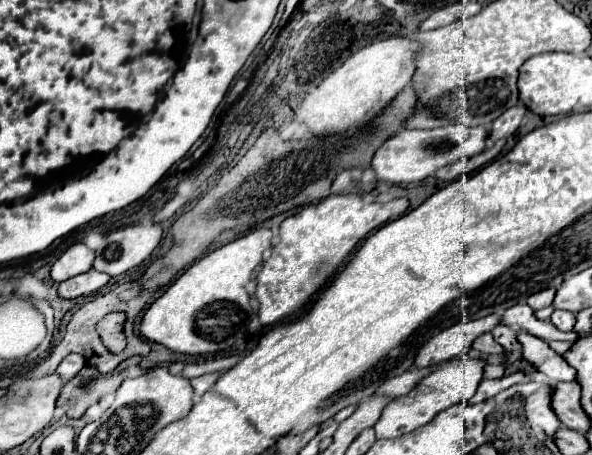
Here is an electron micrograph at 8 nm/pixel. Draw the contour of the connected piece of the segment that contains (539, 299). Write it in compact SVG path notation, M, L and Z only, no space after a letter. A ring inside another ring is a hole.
M555 287L541 289L541 291L533 293L533 295L527 299L527 305L529 305L533 311L539 311L539 309L549 307L549 305L553 303L553 295L555 295Z

